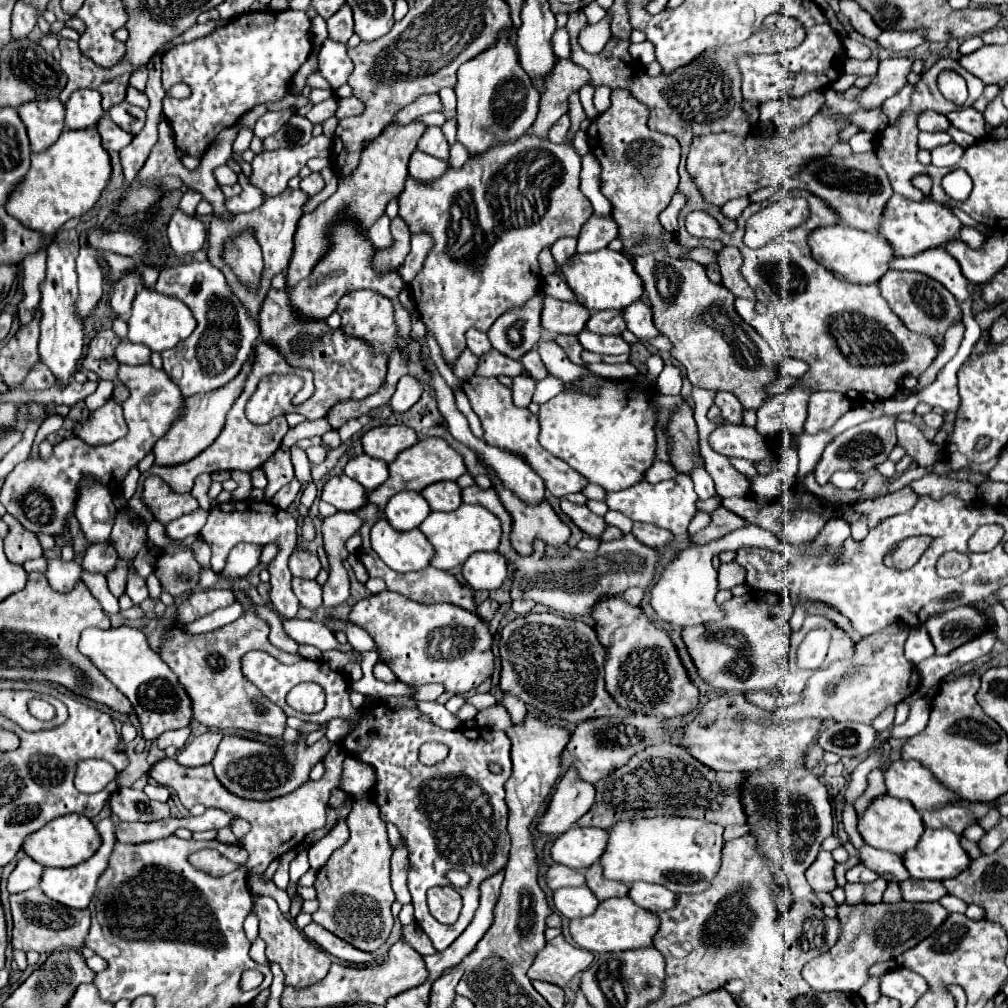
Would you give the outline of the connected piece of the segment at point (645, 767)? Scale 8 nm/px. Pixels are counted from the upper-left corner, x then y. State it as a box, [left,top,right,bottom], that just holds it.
[576,744,746,830]

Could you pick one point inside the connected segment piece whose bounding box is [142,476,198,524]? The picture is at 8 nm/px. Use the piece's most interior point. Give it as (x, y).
(165, 505)

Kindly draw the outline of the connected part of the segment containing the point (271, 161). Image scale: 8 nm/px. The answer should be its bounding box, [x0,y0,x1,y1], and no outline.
[248,136,330,198]

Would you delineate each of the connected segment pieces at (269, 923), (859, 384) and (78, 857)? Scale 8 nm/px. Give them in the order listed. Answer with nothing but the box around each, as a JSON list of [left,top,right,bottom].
[[254,896,332,988],[686,192,938,436],[24,816,100,868]]

